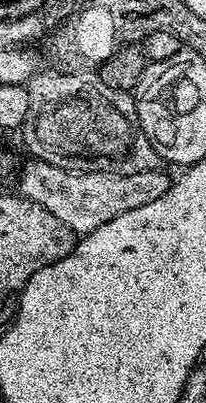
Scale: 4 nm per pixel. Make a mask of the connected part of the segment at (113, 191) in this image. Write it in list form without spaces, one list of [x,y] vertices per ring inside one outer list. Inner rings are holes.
[[[27,161],[22,175],[18,178],[17,193],[23,198],[40,204],[40,208],[48,208],[60,224],[73,230],[75,235],[91,234],[100,224],[108,224],[108,220],[116,220],[116,216],[124,216],[124,212],[132,212],[132,208],[144,208],[144,204],[152,204],[152,200],[160,200],[164,192],[168,192],[172,178],[162,168],[132,172],[132,176],[119,174],[101,175],[102,190],[74,190],[71,171],[61,170],[47,162]]]

